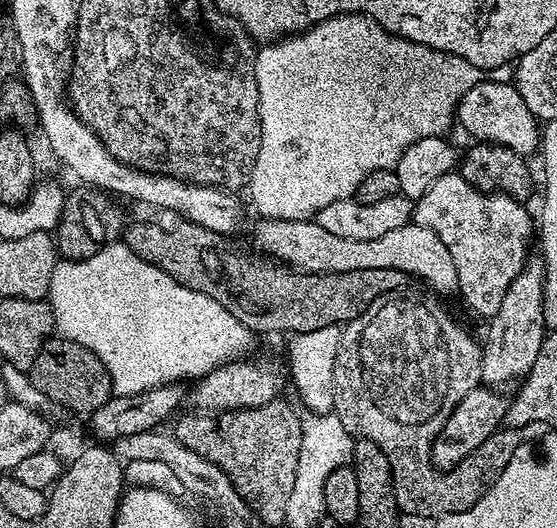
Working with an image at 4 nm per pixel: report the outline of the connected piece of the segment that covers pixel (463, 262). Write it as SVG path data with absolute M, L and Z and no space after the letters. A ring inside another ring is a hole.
M451 171L446 176L436 178L427 192L415 203L413 223L432 230L452 254L452 262L456 264L458 275L458 292L466 299L466 304L474 312L479 312L483 318L489 318L500 310L500 302L504 302L504 294L508 286L520 274L526 265L528 253L526 247L530 244L530 212L527 205L520 200L502 192L482 192L473 188L457 171Z

